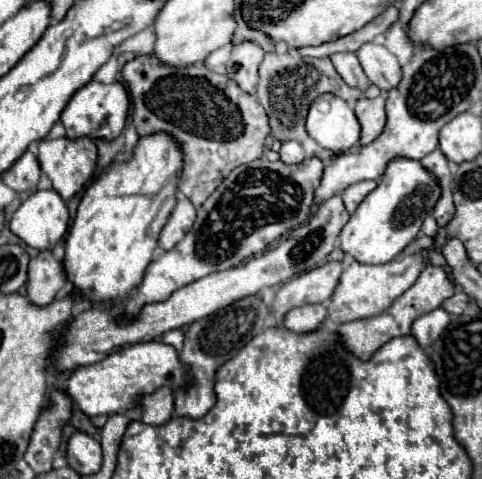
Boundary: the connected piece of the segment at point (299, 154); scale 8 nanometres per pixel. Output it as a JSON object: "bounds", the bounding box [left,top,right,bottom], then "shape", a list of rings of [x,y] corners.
{"bounds":[280,141,306,165],"shape":[[[286,141],[282,143],[282,149],[280,149],[280,159],[288,165],[296,165],[296,163],[302,163],[306,159],[306,153],[304,149],[300,147],[300,143],[296,141]]]}

